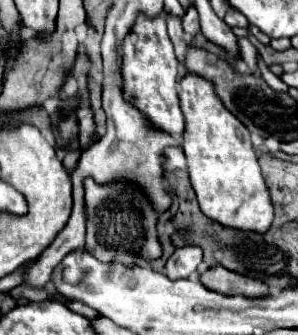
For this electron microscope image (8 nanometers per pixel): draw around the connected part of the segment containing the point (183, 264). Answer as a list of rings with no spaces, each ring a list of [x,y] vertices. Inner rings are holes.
[[[181,247],[165,263],[165,273],[169,279],[189,279],[195,275],[203,255],[199,247]]]

